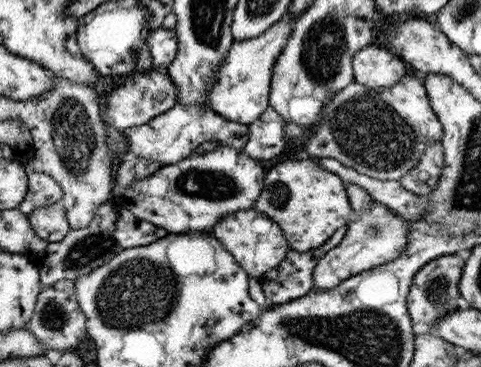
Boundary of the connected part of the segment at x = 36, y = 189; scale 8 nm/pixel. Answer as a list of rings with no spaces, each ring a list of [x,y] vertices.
[[[31,171],[26,173],[26,177],[25,196],[16,206],[25,216],[33,209],[53,204],[62,197],[60,186],[48,174]]]

